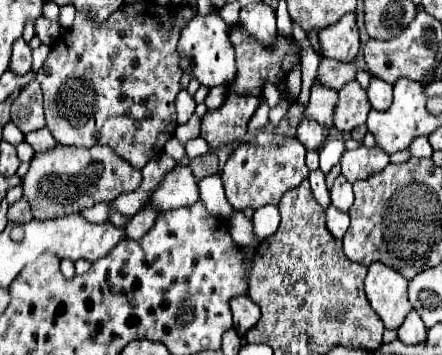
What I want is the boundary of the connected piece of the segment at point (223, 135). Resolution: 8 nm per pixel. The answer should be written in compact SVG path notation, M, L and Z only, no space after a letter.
M240 25L232 27L230 39L232 39L232 45L234 45L234 51L236 51L236 63L238 63L236 81L232 85L228 85L228 95L226 95L226 101L222 103L222 107L220 109L214 109L214 111L208 111L202 117L202 133L200 135L208 141L208 145L212 149L216 149L220 145L234 143L238 139L244 139L246 137L246 131L248 131L248 121L254 115L256 107L264 99L264 95L262 95L264 81L280 83L288 75L290 67L296 61L300 61L298 43L292 41L292 39L278 37L278 41L272 47L266 49L260 43L256 43Z

